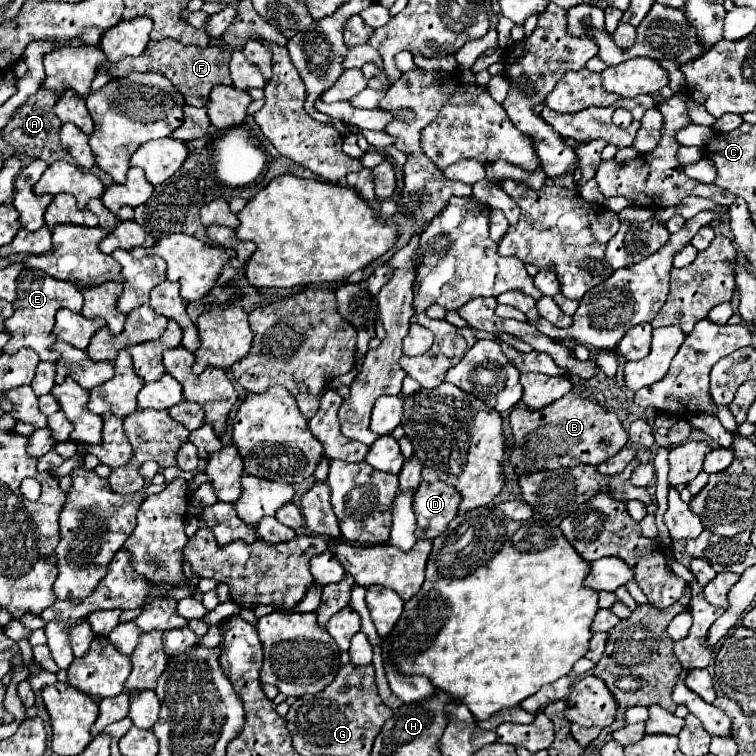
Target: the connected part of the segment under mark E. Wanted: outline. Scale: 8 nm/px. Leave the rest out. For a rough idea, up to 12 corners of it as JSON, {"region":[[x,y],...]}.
{"region":[[23,268],[5,352],[31,348],[57,362],[51,350],[55,314],[79,314],[75,284]]}

